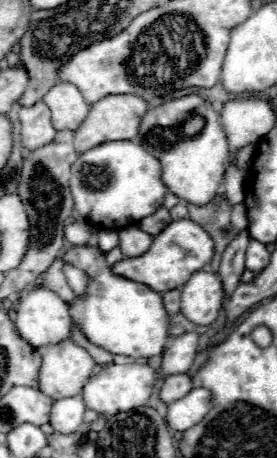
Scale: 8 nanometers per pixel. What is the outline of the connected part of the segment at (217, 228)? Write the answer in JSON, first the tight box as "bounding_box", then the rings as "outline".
{"bounding_box":[188,196,236,272],"outline":[[[216,196],[206,206],[188,204],[188,212],[190,212],[190,220],[200,224],[210,234],[210,238],[214,240],[214,258],[212,258],[212,262],[210,262],[210,266],[206,270],[218,272],[220,256],[222,256],[226,246],[236,236],[236,230],[230,226],[230,212],[232,212],[232,208],[222,196]]]}

